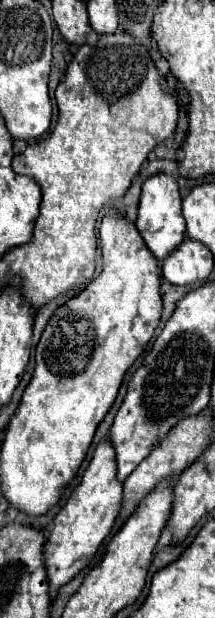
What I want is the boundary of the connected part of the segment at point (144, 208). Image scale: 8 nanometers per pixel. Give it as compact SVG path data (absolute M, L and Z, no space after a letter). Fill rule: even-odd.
M156 174L156 176L150 176L142 184L142 196L140 196L136 228L138 228L140 236L144 238L148 250L156 256L158 262L164 262L166 256L170 256L184 240L186 224L184 224L184 218L182 218L180 204L182 204L182 198L180 198L180 192L178 192L178 184L172 176Z

